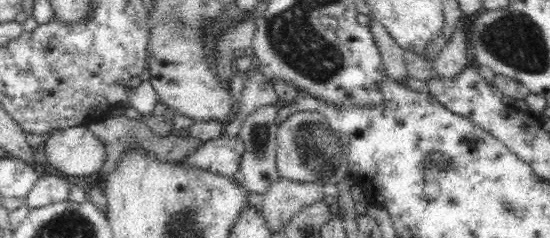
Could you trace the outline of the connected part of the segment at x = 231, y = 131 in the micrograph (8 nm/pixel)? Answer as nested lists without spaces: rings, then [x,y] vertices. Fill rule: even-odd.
[[[252,68],[250,72],[246,72],[243,89],[236,103],[237,114],[226,124],[225,135],[230,138],[237,137],[246,116],[252,114],[256,108],[275,104],[278,99],[271,81],[259,71],[259,68]]]

